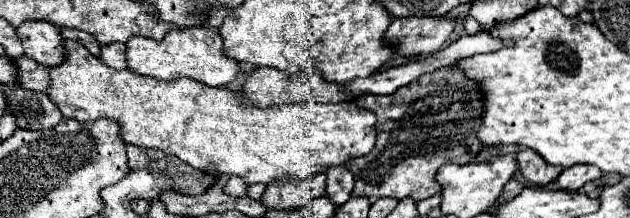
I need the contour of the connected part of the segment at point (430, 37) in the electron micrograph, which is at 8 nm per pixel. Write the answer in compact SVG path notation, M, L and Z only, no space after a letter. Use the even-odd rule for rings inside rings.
M411 16L395 18L385 32L385 40L397 46L397 54L415 56L415 54L433 54L437 52L449 34L455 30L457 18L451 16Z

